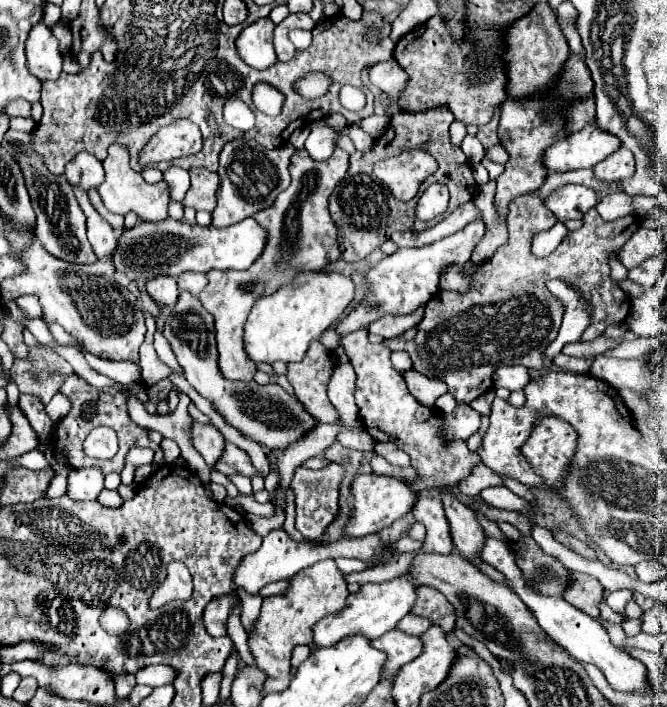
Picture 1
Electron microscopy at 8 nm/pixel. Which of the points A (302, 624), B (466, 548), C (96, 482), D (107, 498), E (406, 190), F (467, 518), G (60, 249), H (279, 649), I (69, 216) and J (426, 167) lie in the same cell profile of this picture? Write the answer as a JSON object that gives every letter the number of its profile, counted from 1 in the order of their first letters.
{"A":1,"B":2,"C":3,"D":4,"E":5,"F":2,"G":6,"H":1,"I":6,"J":5}

